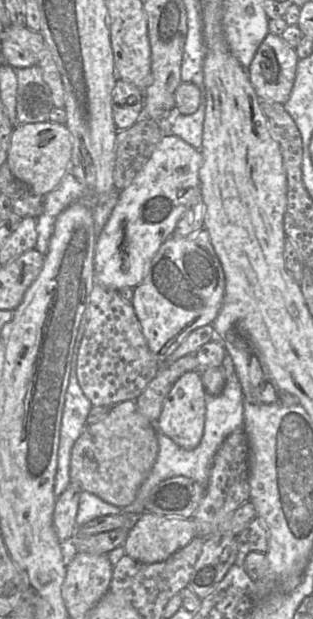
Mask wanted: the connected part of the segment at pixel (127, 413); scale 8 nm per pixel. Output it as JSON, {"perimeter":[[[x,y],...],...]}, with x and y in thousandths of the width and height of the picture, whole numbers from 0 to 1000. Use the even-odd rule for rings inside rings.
{"perimeter":[[[428,646],[355,656],[326,679],[278,687],[240,712],[224,738],[227,780],[364,817],[415,816],[498,745],[502,700],[502,685],[441,664]]]}

